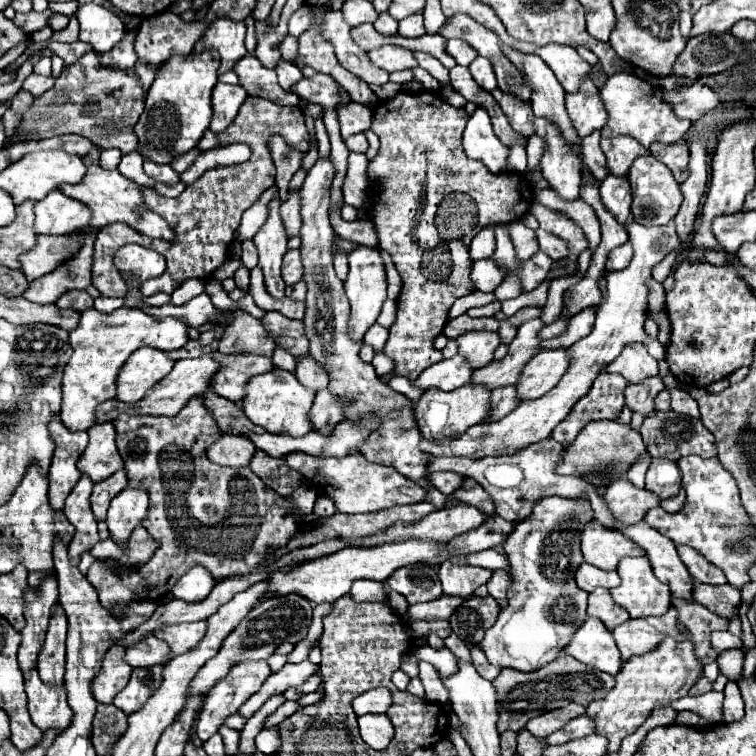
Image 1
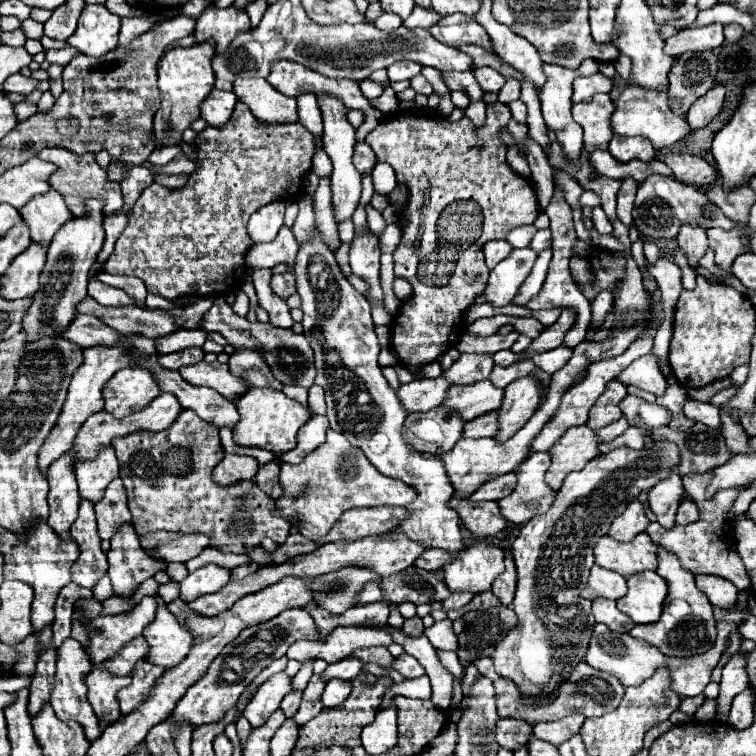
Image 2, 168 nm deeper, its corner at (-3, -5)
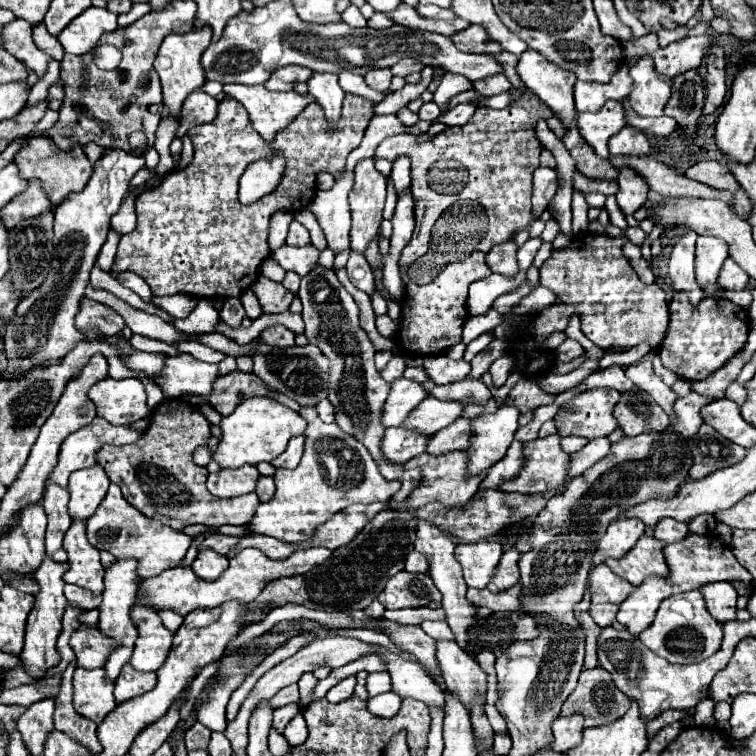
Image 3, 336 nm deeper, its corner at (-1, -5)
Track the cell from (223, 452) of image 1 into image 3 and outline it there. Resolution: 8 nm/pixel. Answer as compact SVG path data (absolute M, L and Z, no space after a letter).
M243 465L239 469L221 469L211 473L207 479L207 487L215 497L239 497L255 491L259 473L253 465Z

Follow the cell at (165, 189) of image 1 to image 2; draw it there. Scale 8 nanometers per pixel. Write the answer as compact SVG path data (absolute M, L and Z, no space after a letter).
M155 175L155 183L167 187L167 189L181 189L187 183L187 175Z

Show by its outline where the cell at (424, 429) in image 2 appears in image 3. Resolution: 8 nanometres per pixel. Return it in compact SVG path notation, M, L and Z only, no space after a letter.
M389 427L389 429L385 429L383 441L381 441L381 451L389 463L403 465L409 459L425 453L427 441L429 441L427 435L407 431L401 427Z

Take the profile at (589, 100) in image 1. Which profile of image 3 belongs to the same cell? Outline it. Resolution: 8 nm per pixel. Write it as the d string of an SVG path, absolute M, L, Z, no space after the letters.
M607 101L597 113L579 113L579 131L583 139L595 149L595 153L603 159L609 157L609 139L617 135L625 125L625 111L621 101Z

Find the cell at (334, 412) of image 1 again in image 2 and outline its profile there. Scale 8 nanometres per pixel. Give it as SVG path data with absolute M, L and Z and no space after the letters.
M311 415L311 419L301 427L301 431L297 435L297 447L293 451L287 451L287 453L279 455L279 461L301 463L301 461L297 461L297 455L305 457L311 451L315 451L321 443L325 443L327 429L329 429L327 415Z

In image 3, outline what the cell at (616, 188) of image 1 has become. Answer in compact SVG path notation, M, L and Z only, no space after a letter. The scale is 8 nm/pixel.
M621 167L617 183L619 183L617 203L625 215L633 215L647 201L649 193L647 181L643 181L637 171L631 171L631 167Z

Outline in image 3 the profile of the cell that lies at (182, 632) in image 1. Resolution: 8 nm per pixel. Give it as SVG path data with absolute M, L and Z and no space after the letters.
M135 605L131 619L135 619L135 627L139 627L139 637L129 665L139 671L157 671L171 651L173 633L163 627L159 613L151 607Z

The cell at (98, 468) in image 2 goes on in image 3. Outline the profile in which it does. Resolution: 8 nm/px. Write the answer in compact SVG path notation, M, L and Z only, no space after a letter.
M93 465L91 469L79 469L71 473L69 477L69 513L73 521L85 521L89 519L99 503L103 501L107 487L109 487L109 477L103 471L103 467Z

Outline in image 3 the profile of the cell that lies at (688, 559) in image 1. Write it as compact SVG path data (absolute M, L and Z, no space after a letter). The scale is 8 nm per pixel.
M721 581L721 583L709 583L705 587L699 589L707 611L713 615L715 621L719 623L727 623L727 621L735 621L735 611L737 611L737 591L731 583Z

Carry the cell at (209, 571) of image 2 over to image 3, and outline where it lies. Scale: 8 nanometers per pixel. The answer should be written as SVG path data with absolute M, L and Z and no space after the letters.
M201 551L197 555L197 559L193 561L191 569L195 571L197 577L201 577L205 581L213 581L227 569L227 565L229 565L227 557L215 553L215 551Z

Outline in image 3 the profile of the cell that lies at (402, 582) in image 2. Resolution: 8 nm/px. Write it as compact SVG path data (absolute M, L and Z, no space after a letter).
M399 571L379 593L379 601L385 605L385 609L423 607L431 601L441 601L441 593L427 573Z

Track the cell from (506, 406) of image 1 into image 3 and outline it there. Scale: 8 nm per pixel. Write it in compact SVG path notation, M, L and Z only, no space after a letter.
M457 419L449 427L437 431L431 437L431 443L427 443L429 455L443 455L451 451L465 451L469 447L469 419Z

